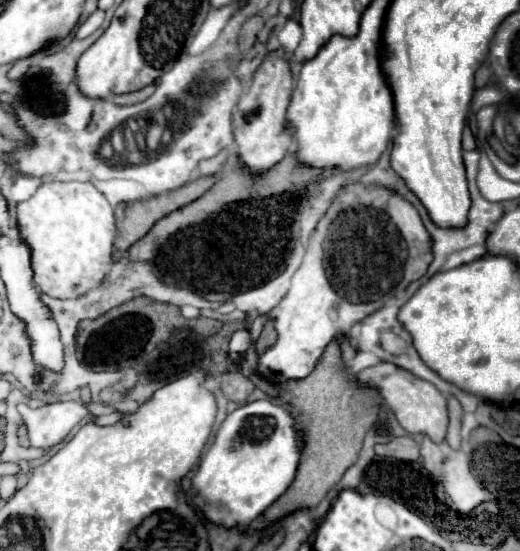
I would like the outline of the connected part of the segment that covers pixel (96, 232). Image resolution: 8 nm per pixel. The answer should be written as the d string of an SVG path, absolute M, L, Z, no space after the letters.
M50 180L42 184L36 194L20 202L16 206L18 214L18 226L32 250L32 268L34 268L34 282L40 286L44 294L50 298L78 298L86 294L88 290L102 284L110 270L110 254L112 244L116 236L116 224L114 224L114 212L104 194L100 194L90 182L58 182Z

